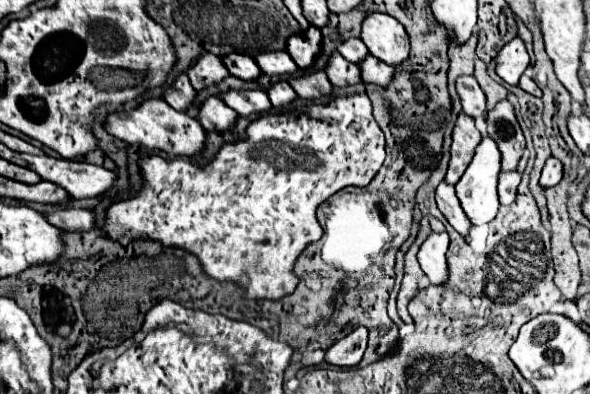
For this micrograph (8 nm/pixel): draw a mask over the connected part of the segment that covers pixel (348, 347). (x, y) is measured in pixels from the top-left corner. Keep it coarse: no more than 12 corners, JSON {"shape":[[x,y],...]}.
{"shape":[[359,326],[337,340],[325,362],[353,368],[367,348],[367,328]]}

